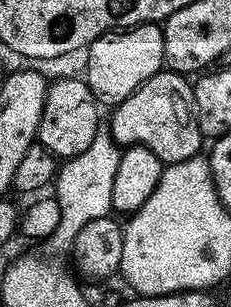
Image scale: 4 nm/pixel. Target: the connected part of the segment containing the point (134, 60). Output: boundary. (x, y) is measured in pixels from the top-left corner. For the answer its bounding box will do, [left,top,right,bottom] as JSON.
[84,24,164,107]

